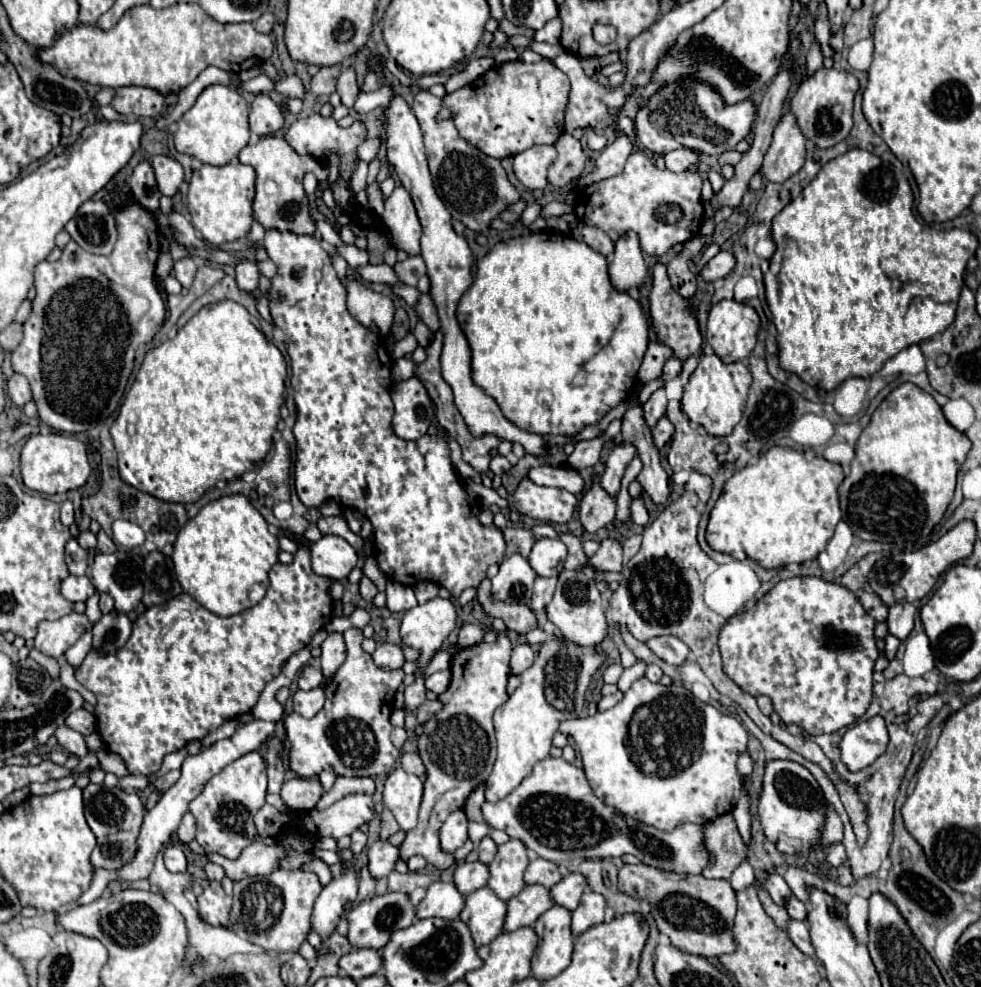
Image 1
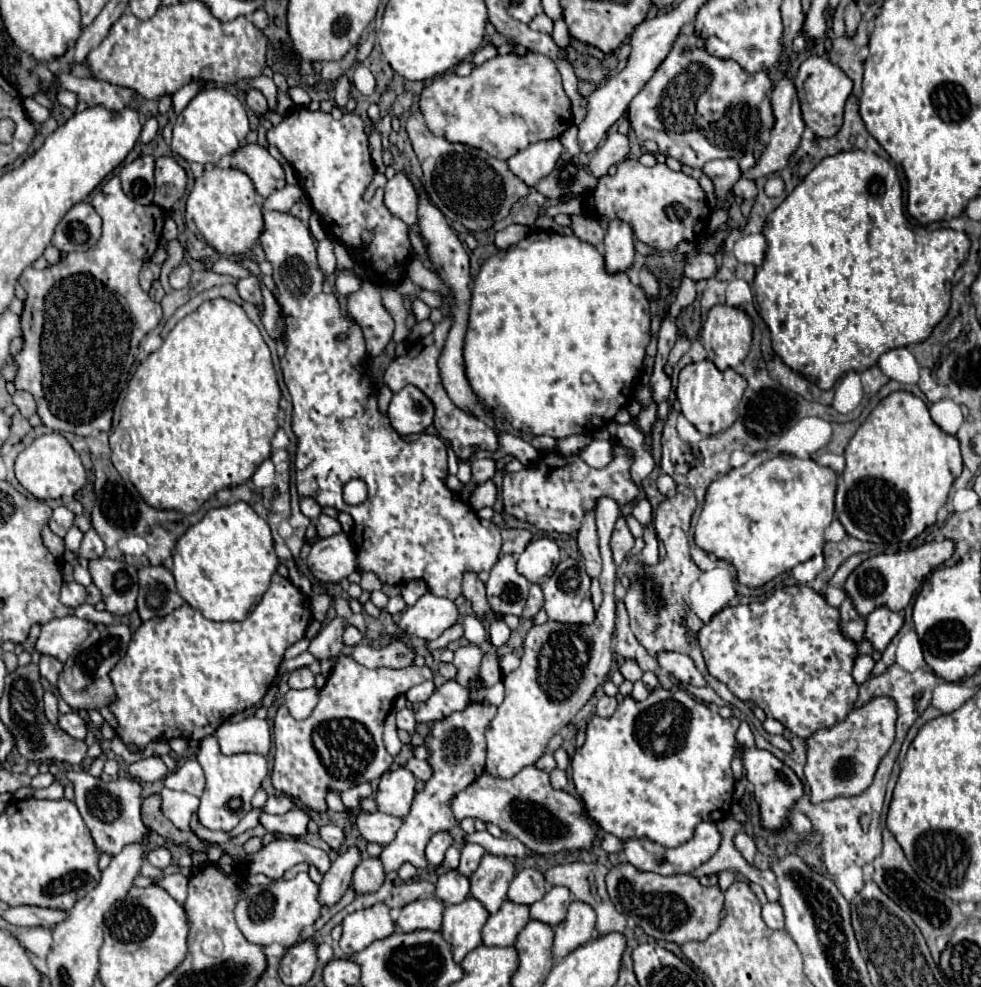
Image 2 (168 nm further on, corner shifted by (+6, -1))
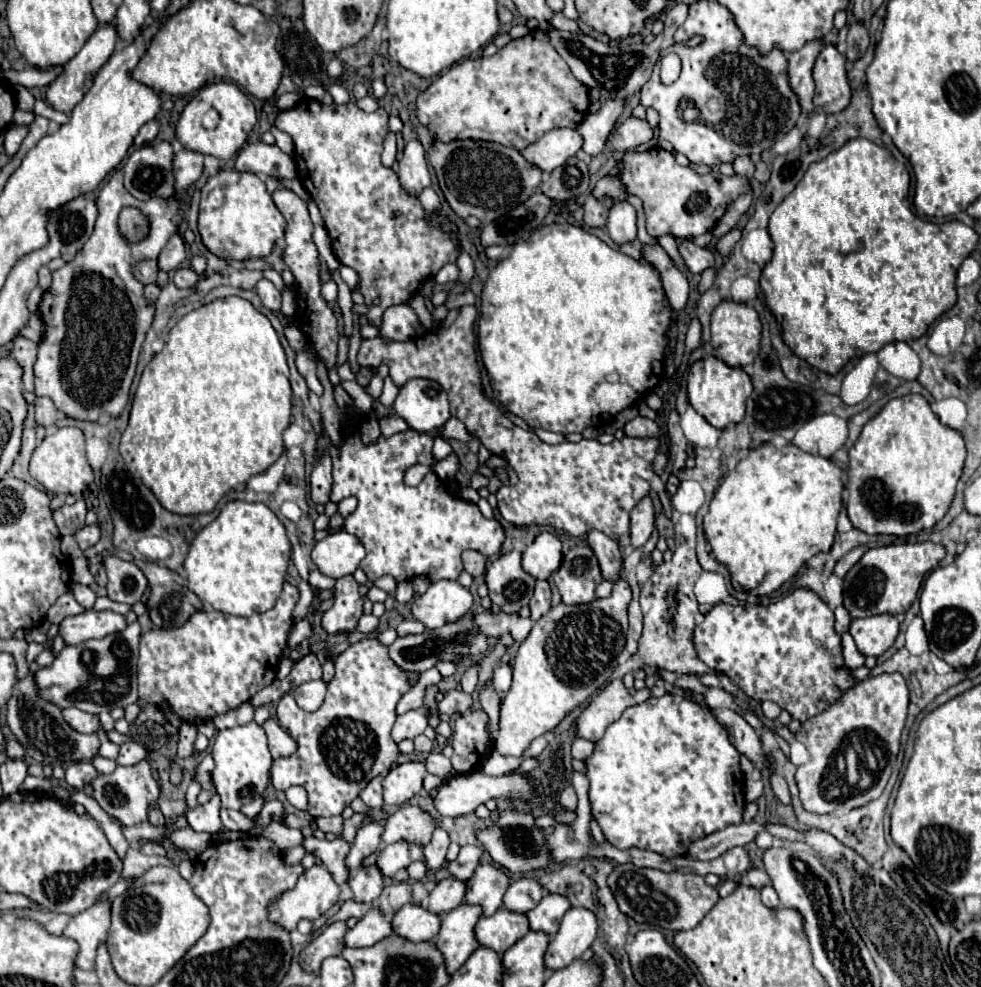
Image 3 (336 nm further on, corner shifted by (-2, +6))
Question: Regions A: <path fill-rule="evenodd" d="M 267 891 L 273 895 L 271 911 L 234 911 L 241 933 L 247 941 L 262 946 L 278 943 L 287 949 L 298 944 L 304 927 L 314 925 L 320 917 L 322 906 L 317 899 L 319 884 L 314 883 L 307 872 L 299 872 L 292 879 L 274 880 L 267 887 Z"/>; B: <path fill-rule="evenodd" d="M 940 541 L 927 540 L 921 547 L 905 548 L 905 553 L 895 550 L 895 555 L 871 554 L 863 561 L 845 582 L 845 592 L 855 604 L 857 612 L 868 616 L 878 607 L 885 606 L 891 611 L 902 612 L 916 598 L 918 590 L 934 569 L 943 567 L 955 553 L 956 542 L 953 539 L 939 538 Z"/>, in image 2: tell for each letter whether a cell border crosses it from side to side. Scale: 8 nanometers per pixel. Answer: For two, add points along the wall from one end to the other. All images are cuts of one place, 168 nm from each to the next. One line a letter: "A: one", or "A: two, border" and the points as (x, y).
A: one
B: one

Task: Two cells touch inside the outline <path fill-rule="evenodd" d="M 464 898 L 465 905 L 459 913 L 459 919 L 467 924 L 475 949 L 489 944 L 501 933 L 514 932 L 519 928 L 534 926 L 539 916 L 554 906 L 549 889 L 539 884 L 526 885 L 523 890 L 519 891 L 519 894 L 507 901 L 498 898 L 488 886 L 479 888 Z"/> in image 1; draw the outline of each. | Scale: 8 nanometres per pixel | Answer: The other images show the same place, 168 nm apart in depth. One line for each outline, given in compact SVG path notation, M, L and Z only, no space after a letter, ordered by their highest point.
M539 884L526 885L519 894L507 900L506 904L503 933L534 926L539 916L554 906L549 889Z
M488 886L467 894L459 919L467 924L475 949L487 945L503 933L507 912L506 901L501 900Z

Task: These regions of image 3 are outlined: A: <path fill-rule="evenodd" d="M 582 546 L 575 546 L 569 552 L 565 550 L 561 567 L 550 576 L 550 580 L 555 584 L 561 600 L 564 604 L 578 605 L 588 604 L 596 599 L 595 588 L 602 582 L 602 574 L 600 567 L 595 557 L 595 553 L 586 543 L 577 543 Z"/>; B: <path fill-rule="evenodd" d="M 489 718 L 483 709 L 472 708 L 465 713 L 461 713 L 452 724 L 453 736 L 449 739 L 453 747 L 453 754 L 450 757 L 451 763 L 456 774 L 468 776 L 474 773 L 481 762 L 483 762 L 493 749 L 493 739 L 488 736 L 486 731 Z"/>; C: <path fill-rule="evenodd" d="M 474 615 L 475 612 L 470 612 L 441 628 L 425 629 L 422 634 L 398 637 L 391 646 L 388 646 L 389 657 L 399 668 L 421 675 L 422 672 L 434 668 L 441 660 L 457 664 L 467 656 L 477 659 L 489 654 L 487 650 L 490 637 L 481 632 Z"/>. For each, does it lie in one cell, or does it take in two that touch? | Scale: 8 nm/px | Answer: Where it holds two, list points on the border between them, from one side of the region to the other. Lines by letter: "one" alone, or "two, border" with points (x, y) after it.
A: one
B: one
C: one

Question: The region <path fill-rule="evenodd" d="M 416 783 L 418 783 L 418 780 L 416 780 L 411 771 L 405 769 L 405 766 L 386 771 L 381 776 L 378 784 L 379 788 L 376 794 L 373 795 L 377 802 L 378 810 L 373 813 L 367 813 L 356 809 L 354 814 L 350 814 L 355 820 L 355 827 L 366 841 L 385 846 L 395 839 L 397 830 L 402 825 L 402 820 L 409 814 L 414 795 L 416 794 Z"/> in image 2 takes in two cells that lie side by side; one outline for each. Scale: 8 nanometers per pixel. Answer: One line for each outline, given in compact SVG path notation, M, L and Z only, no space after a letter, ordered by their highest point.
M405 766L386 771L379 780L376 794L373 795L378 810L404 820L416 794L416 783L418 780Z
M356 809L354 814L350 814L355 820L355 827L366 841L388 845L395 839L397 830L402 825L402 819L394 815L387 815L382 811L367 813Z

